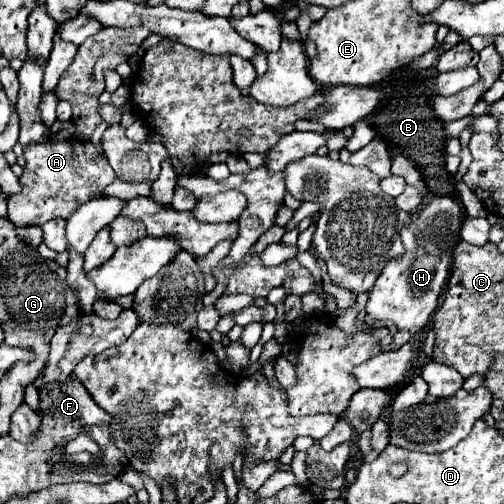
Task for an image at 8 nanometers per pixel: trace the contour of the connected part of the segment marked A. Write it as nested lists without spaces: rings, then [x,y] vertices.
[[[53,136],[39,144],[27,144],[23,156],[27,166],[19,178],[21,192],[7,200],[9,220],[15,226],[41,226],[51,218],[67,218],[75,208],[91,198],[103,198],[105,188],[117,178],[103,154],[99,154],[99,144],[89,140],[65,138],[55,140]]]

